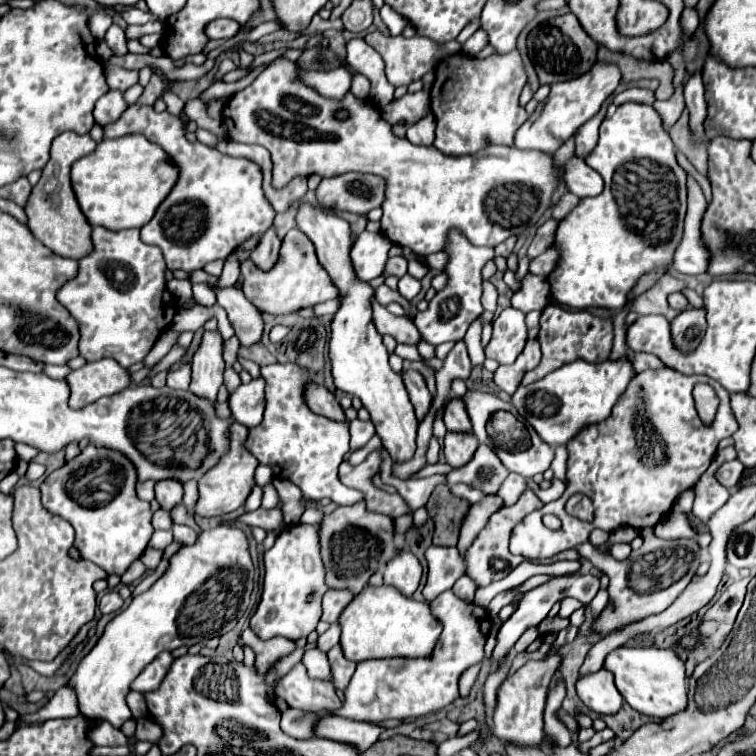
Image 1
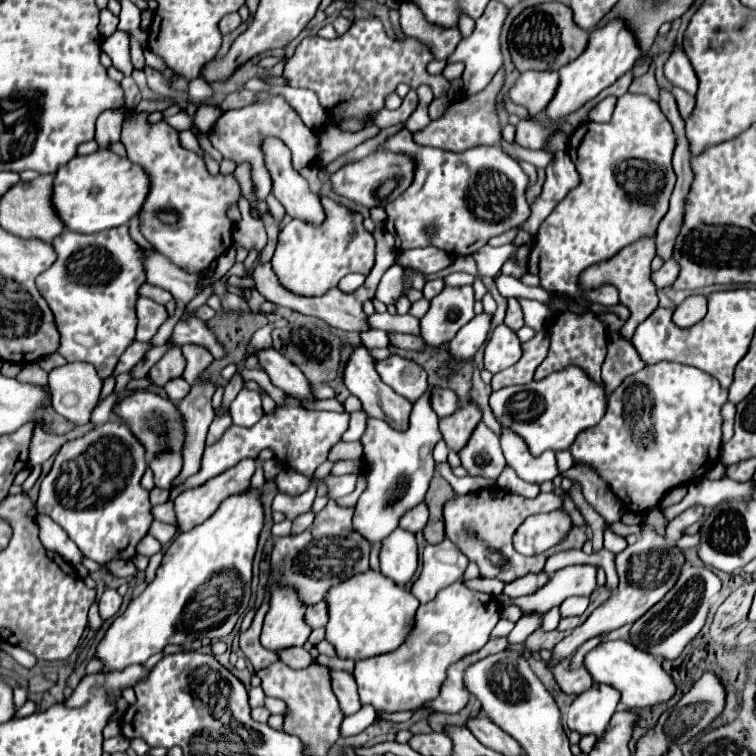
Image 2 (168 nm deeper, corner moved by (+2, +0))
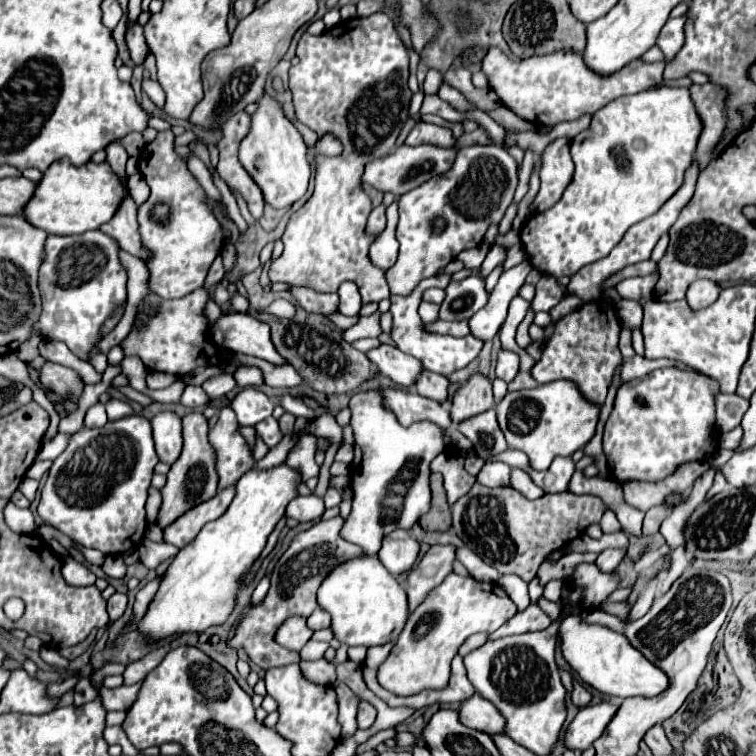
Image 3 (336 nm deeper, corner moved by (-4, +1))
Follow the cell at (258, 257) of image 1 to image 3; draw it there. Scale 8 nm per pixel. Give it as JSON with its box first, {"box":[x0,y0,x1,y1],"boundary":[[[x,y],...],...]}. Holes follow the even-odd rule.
{"box":[288,287,340,317],"boundary":[[[290,287],[288,295],[292,295],[292,299],[308,313],[318,313],[324,317],[336,313],[340,305],[338,293],[318,293],[308,287]]]}

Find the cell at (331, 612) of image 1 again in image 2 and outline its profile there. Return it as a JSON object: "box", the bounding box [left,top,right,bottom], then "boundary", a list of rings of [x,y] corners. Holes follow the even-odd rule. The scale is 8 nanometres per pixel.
{"box":[304,602,328,628],"boundary":[[[318,602],[316,606],[308,606],[306,608],[306,614],[304,614],[304,620],[310,628],[320,628],[320,626],[326,626],[328,622],[328,610],[326,610],[326,602]]]}

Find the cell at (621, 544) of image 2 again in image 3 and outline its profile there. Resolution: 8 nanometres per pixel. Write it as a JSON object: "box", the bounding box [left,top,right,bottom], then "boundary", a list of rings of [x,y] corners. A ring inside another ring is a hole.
{"box":[600,509,620,533],"boundary":[[[606,509],[604,517],[602,517],[602,521],[600,521],[600,527],[602,527],[602,533],[616,533],[616,531],[620,529],[620,523],[618,523],[614,511]]]}

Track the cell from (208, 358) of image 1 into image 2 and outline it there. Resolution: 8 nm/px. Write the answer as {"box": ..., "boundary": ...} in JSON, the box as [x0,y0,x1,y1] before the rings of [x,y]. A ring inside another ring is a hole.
{"box":[172,382,214,490],"boundary":[[[198,382],[192,386],[188,398],[184,398],[178,406],[184,422],[184,444],[182,444],[184,464],[180,474],[172,482],[172,490],[200,470],[200,460],[206,446],[206,432],[214,418],[214,410],[210,404],[212,394],[214,394],[214,384]]]}

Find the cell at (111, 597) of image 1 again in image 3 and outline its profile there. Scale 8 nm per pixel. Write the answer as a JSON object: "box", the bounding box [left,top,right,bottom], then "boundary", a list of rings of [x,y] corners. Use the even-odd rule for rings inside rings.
{"box":[108,593,126,621],"boundary":[[[114,593],[108,599],[108,615],[110,615],[110,621],[120,619],[124,611],[126,611],[126,595],[124,593]]]}

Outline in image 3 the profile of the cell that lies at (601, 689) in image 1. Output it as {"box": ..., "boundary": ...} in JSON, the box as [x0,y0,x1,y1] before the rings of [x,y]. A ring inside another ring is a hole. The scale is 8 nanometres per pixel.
{"box":[566,701,618,751],"boundary":[[[600,701],[596,705],[586,705],[578,711],[572,725],[566,729],[566,745],[568,749],[584,751],[590,747],[606,729],[608,721],[618,711],[618,703]]]}

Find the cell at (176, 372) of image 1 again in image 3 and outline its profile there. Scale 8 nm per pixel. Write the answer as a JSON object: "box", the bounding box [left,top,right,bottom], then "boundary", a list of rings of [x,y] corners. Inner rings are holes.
{"box":[180,385,210,407],"boundary":[[[188,385],[186,389],[184,389],[184,393],[182,393],[182,397],[180,397],[180,403],[184,405],[184,407],[200,407],[200,405],[206,405],[210,401],[210,397],[204,393],[204,389],[202,387],[192,387],[192,385]]]}

